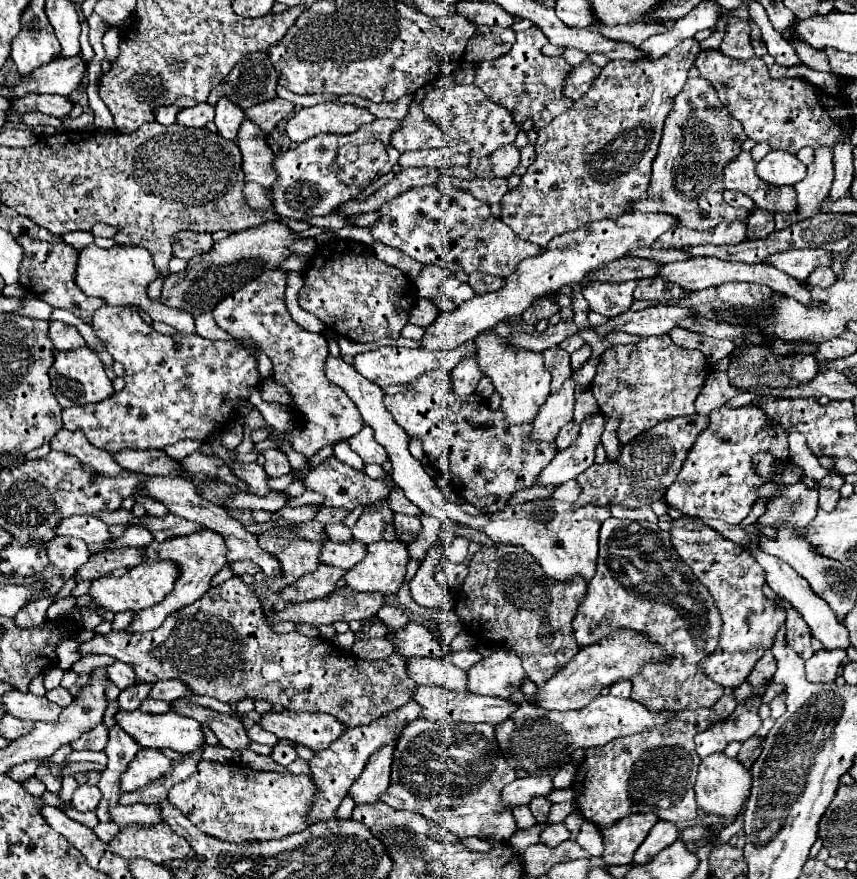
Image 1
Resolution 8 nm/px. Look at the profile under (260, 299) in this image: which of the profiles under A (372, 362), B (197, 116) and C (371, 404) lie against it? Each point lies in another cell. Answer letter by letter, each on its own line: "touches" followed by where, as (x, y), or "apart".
A: apart
B: apart
C: touches (342, 390)

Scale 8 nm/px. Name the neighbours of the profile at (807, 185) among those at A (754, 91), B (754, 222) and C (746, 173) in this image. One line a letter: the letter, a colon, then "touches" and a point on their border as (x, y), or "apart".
A: touches (823, 146)
B: touches (774, 221)
C: touches (796, 203)

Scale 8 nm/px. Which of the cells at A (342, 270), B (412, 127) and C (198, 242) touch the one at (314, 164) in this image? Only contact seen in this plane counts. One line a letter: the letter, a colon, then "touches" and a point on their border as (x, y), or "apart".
A: apart
B: touches (391, 135)
C: apart

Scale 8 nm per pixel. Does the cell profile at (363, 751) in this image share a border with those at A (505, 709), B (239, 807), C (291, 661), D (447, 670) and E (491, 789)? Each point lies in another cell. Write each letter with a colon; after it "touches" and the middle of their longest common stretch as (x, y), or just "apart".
A: touches (418, 703)
B: touches (312, 799)
C: touches (379, 717)
D: apart
E: touches (407, 726)

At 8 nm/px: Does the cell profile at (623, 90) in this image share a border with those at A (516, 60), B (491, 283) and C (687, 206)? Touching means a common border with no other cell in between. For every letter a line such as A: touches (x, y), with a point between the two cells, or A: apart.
A: touches (556, 116)
B: apart
C: touches (658, 147)

